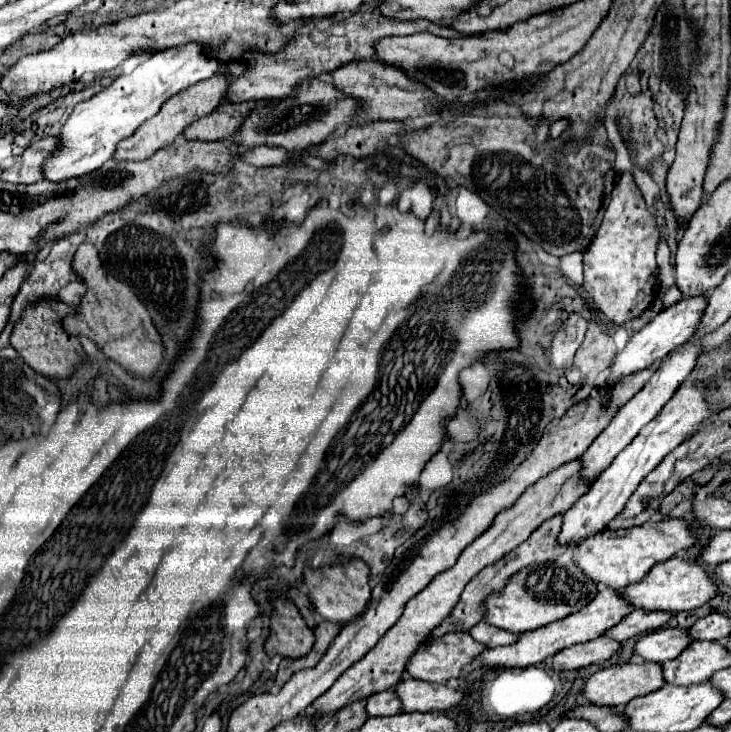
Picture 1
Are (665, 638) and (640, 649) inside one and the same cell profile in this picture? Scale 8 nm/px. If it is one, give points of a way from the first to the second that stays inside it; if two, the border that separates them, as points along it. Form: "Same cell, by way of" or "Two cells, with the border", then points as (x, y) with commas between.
Same cell, by way of (653, 639)

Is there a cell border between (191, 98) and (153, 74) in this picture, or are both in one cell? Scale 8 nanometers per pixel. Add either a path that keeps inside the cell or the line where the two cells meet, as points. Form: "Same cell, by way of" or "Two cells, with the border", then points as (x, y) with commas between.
Two cells, with the border (137, 129), (141, 127), (141, 124), (153, 118), (169, 98), (185, 91), (185, 88), (193, 87), (203, 80), (212, 78), (216, 74)

